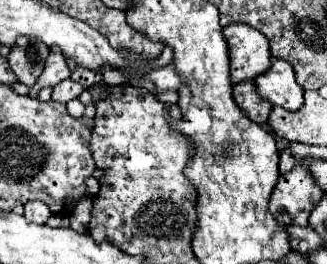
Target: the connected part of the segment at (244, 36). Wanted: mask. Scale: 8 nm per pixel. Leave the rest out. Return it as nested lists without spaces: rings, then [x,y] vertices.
[[[229,25],[223,29],[223,37],[227,41],[227,53],[229,53],[229,81],[231,85],[237,85],[241,81],[253,81],[255,77],[263,75],[271,67],[271,53],[269,53],[269,43],[263,39],[259,31],[247,25]]]

